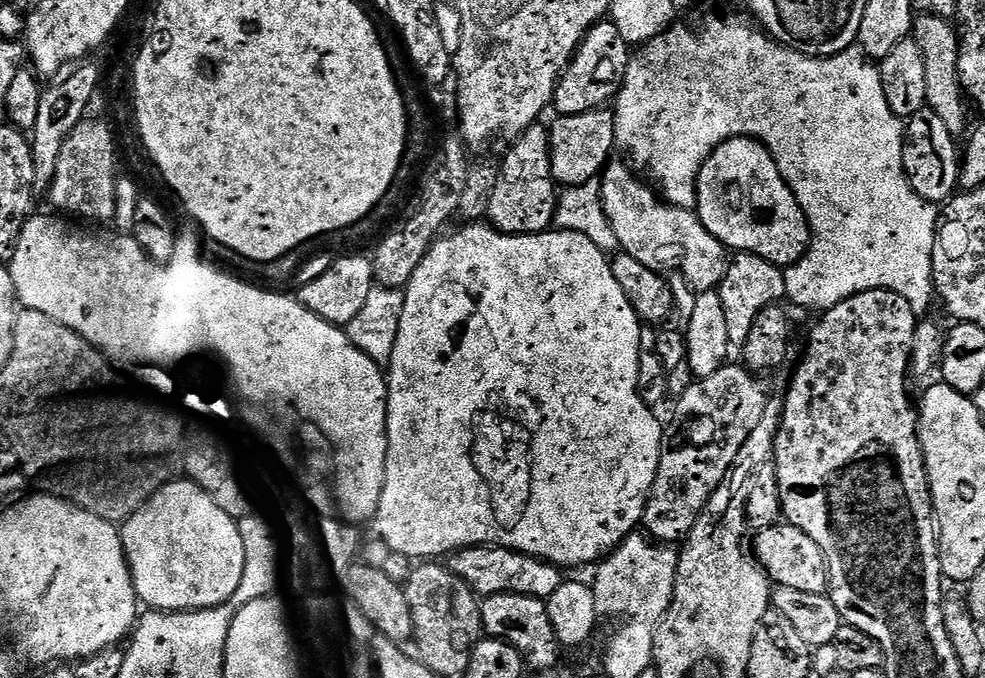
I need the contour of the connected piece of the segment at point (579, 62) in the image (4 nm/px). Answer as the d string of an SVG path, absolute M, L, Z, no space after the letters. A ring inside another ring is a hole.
M611 22L595 24L584 36L580 49L556 85L555 111L561 116L573 116L611 105L624 84L629 59L630 46L626 38L618 34L618 26Z

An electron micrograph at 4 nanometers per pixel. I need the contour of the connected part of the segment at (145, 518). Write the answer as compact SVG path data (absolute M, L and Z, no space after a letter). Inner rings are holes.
M177 478L171 480L165 488L158 490L158 494L151 496L130 519L123 521L122 535L124 538L124 553L128 559L128 569L132 571L132 581L136 587L137 597L143 603L145 600L149 609L162 612L195 612L198 608L216 608L220 604L229 603L242 582L242 574L246 566L246 546L242 546L242 534L238 521L230 518L230 514L226 514L226 510L219 508L214 502L214 498L210 498L210 494L206 494L206 490L202 490L190 479Z

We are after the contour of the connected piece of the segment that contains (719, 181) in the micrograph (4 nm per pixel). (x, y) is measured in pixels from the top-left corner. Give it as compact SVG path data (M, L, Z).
M735 136L722 142L708 156L696 179L696 208L701 222L733 253L749 252L766 258L766 262L776 264L781 270L797 264L808 252L812 242L812 227L798 198L784 180L772 151L751 136Z

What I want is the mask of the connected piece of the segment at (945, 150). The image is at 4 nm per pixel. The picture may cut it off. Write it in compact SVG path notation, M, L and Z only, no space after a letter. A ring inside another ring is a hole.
M925 106L918 114L914 114L906 124L904 138L904 169L913 190L929 204L937 206L957 195L960 188L960 166L962 152L956 148L957 137L946 130L946 122L938 118L931 108Z

